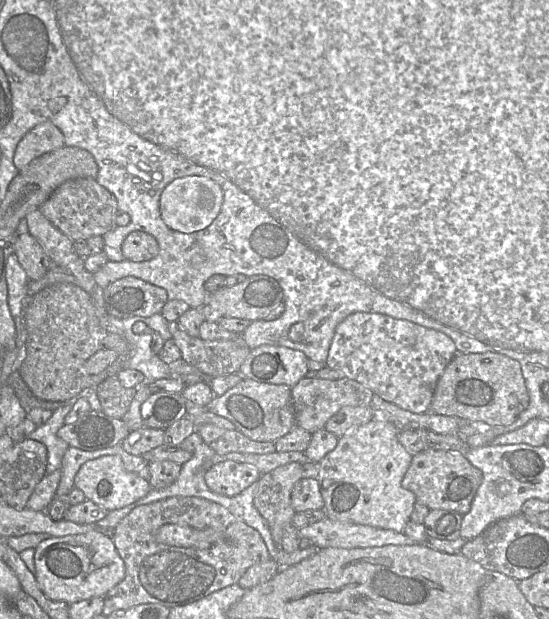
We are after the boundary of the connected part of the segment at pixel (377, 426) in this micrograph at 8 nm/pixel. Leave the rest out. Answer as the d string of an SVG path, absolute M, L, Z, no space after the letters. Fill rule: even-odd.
M378 414L340 437L336 447L321 459L317 481L326 517L404 533L416 497L401 485L412 455L399 442L398 432L396 425Z

